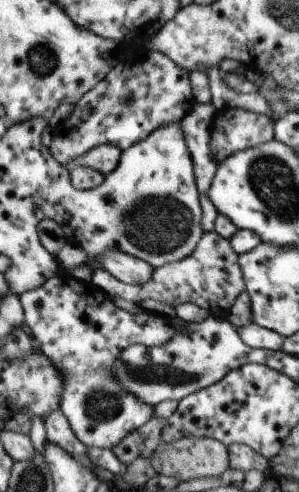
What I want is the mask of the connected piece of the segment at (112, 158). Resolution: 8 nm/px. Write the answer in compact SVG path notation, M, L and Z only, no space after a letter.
M110 144L99 145L89 150L81 156L77 156L75 160L71 160L66 168L70 171L75 166L84 166L97 170L102 175L113 172L120 161L122 150Z

